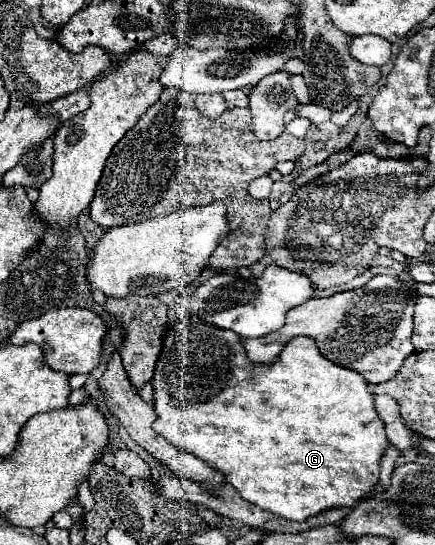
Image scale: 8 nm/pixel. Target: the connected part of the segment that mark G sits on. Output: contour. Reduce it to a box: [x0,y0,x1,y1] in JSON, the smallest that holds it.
[150,320,388,522]

